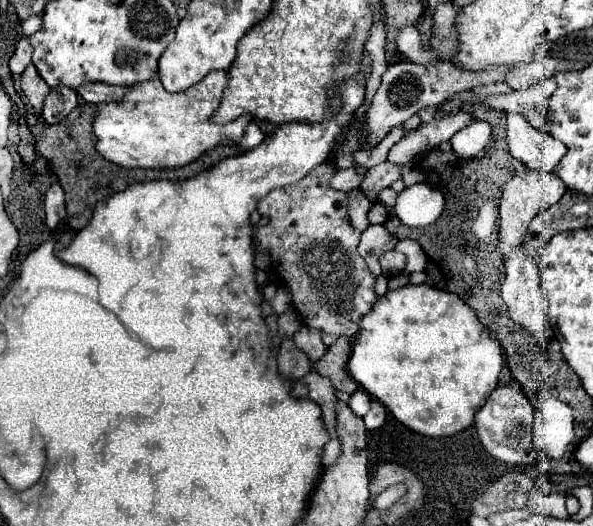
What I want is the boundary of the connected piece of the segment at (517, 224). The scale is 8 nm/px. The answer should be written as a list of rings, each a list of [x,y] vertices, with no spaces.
[[[526,166],[522,174],[518,177],[512,177],[504,187],[502,187],[502,199],[500,199],[500,233],[498,233],[498,253],[500,259],[506,261],[512,253],[514,247],[518,247],[524,241],[524,235],[528,231],[530,221],[534,219],[534,215],[538,215],[540,211],[552,207],[554,203],[558,203],[562,199],[562,195],[566,193],[564,183],[560,183],[560,177],[552,175],[540,175],[534,169],[528,169]]]

